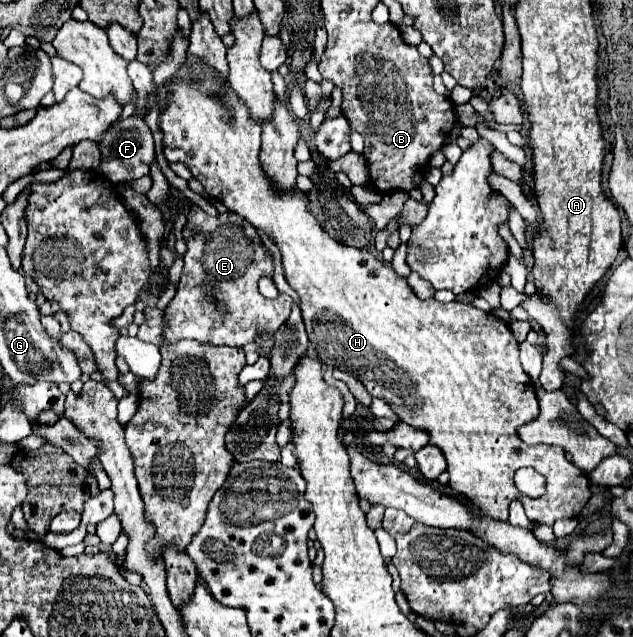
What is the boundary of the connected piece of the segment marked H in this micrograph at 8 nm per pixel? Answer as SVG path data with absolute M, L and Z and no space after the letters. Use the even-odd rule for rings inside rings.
M203 59L191 65L185 61L175 73L159 127L163 131L167 161L183 163L203 185L205 193L251 221L253 227L281 251L285 279L299 293L299 307L309 343L317 357L323 363L361 379L365 389L373 397L383 399L403 423L429 431L429 443L437 445L447 459L453 495L465 495L475 507L499 521L507 519L509 503L513 499L519 499L527 517L541 525L553 525L557 519L569 519L581 513L591 497L587 473L567 461L561 447L547 447L545 443L527 445L517 435L521 425L531 423L539 415L539 403L535 385L519 363L517 339L505 321L471 303L439 303L433 297L419 299L407 279L401 279L391 265L381 263L371 251L345 247L331 239L309 211L309 197L305 191L295 187L291 191L279 191L269 175L265 175L259 163L261 125L253 123L249 107L235 97L229 83L219 77L217 71L211 71ZM527 465L547 479L547 491L539 499L521 495L513 483L515 471Z

